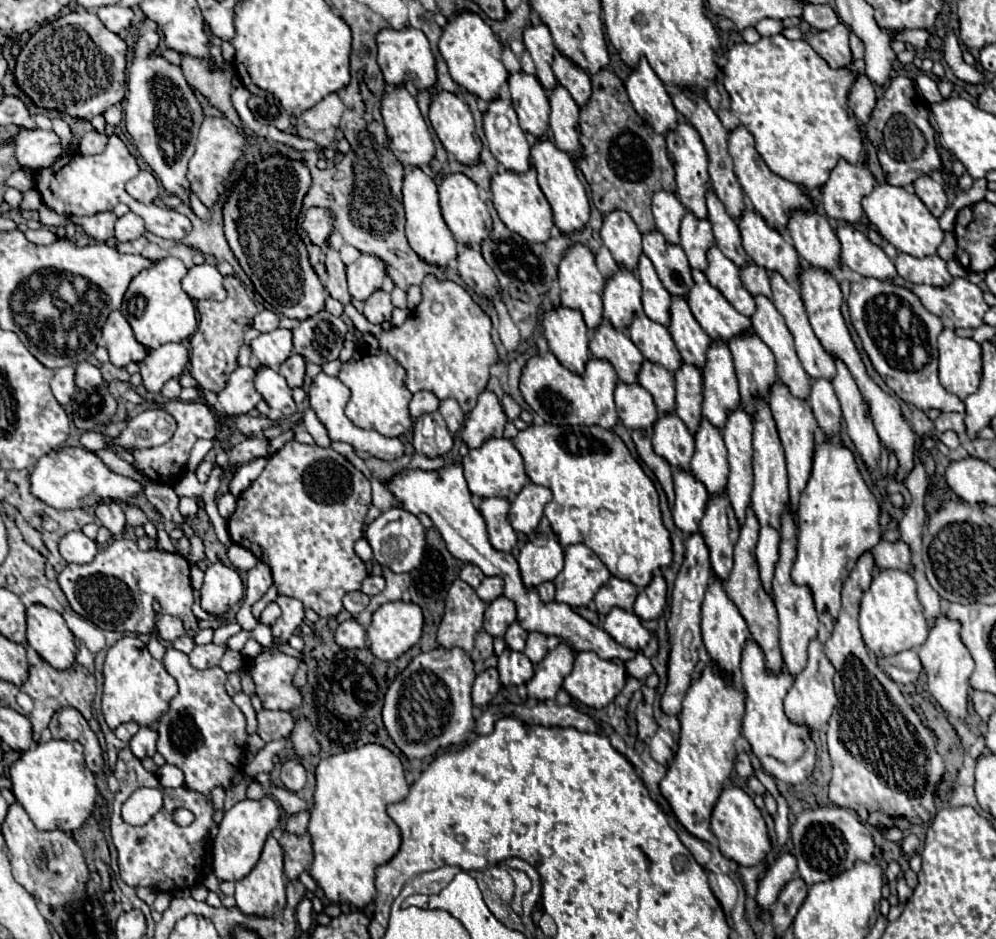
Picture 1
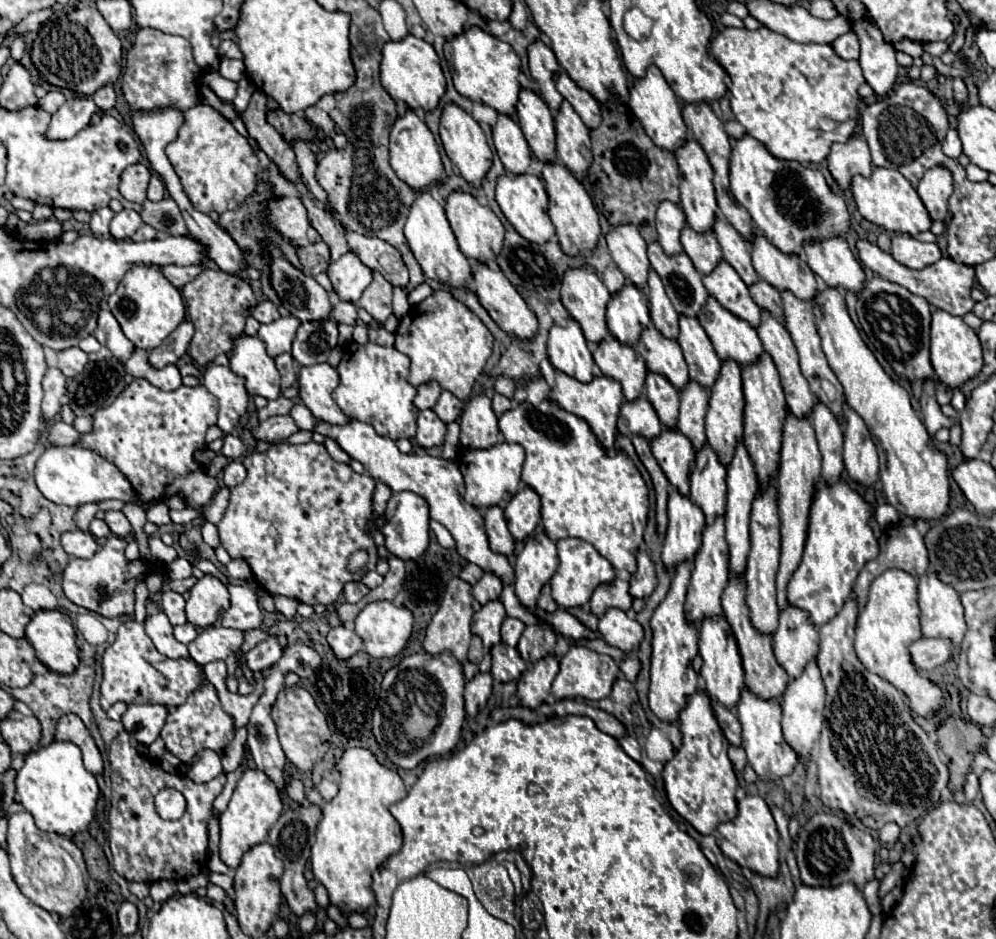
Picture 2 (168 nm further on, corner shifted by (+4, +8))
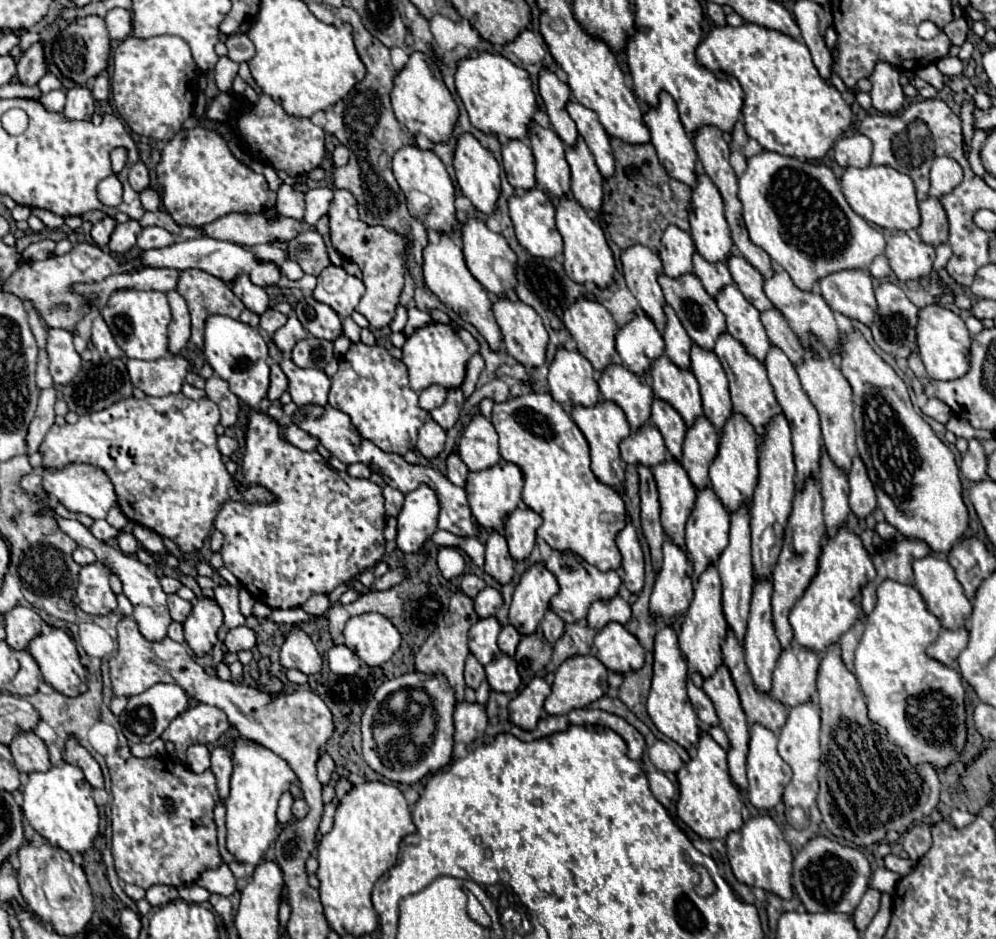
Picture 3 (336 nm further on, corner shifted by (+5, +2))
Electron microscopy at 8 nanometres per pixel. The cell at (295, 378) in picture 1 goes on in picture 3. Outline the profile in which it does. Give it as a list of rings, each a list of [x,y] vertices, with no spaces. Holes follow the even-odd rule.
[[[272,361],[272,363],[270,363],[270,387],[268,387],[266,399],[276,401],[286,389],[288,389],[288,379],[286,379],[286,375],[282,373],[280,365],[278,365],[276,361]]]

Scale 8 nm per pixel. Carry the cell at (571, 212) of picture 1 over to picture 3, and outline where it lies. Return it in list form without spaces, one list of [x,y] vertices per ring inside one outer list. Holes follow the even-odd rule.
[[[568,197],[560,199],[560,205],[556,207],[556,227],[564,239],[564,269],[568,277],[580,285],[594,283],[600,289],[608,289],[614,283],[616,261],[612,249],[606,243],[602,227],[596,225],[588,217],[588,213],[574,199]]]

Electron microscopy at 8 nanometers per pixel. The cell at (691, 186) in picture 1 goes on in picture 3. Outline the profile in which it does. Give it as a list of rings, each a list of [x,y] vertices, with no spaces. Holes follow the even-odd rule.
[[[698,173],[698,185],[692,189],[692,201],[690,201],[690,235],[694,239],[696,251],[710,263],[726,263],[732,255],[732,237],[730,227],[724,217],[724,203],[722,195],[718,193],[716,185],[702,173]]]

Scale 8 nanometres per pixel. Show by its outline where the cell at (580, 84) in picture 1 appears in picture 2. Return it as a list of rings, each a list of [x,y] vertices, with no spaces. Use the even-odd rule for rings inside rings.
[[[563,69],[557,77],[557,91],[573,105],[587,127],[599,125],[599,101],[589,91],[579,87]]]

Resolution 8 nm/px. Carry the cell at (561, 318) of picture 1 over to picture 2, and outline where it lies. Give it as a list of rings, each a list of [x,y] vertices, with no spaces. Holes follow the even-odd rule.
[[[569,317],[565,325],[555,323],[549,329],[547,355],[555,369],[579,379],[581,383],[589,383],[593,379],[595,361],[591,359],[581,325],[575,319]]]

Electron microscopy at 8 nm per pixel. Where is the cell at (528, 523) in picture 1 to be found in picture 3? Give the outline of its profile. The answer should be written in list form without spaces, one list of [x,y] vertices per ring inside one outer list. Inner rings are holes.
[[[516,509],[514,513],[510,513],[508,521],[506,521],[506,541],[508,541],[508,549],[510,555],[516,561],[528,559],[532,549],[534,549],[534,541],[536,541],[536,529],[542,525],[542,517],[538,517],[538,513],[534,513],[532,509]]]

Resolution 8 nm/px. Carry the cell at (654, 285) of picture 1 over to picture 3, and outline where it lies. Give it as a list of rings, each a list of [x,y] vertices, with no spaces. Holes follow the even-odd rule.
[[[666,307],[666,327],[662,331],[662,337],[664,337],[664,345],[666,345],[666,357],[678,365],[680,369],[690,369],[690,347],[692,347],[692,341],[686,333],[686,329],[682,327],[680,319],[676,317],[674,309]]]

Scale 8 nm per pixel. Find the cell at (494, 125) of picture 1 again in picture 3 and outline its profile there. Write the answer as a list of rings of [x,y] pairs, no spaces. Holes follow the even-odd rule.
[[[508,141],[502,147],[502,157],[504,157],[504,171],[508,177],[508,183],[516,191],[530,191],[536,187],[534,155],[528,143]]]

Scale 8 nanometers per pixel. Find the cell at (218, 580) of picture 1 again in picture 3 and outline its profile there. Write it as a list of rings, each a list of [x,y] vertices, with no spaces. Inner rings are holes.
[[[198,599],[190,617],[184,621],[184,637],[196,657],[204,657],[218,641],[218,629],[224,623],[222,609],[212,599]]]

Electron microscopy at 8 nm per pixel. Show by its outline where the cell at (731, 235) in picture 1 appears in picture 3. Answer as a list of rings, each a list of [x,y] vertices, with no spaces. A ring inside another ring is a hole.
[[[732,255],[728,259],[728,269],[740,289],[740,293],[762,313],[762,311],[768,311],[772,309],[772,303],[770,299],[766,297],[762,285],[764,285],[764,277],[758,273],[758,269],[754,269],[746,259],[738,257],[738,255]]]

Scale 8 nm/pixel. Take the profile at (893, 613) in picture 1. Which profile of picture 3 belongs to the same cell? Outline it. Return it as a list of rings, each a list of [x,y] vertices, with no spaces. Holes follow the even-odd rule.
[[[884,581],[854,659],[854,675],[866,697],[870,721],[886,729],[888,741],[902,749],[910,765],[928,763],[936,771],[956,761],[966,745],[962,675],[926,653],[940,631],[938,617],[928,611],[916,587]]]

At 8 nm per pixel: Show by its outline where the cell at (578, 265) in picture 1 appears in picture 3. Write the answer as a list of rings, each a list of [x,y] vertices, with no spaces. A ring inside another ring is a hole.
[[[588,299],[576,301],[564,313],[564,325],[578,345],[580,355],[584,355],[594,371],[602,373],[616,353],[616,323],[602,303],[592,303]]]

